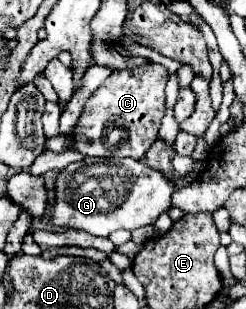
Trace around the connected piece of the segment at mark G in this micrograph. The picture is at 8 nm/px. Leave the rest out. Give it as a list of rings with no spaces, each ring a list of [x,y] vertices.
[[[85,157],[59,171],[55,179],[55,201],[49,207],[49,221],[55,227],[83,229],[99,237],[109,237],[119,229],[133,231],[143,225],[153,225],[163,211],[169,211],[173,189],[169,179],[143,161]]]

